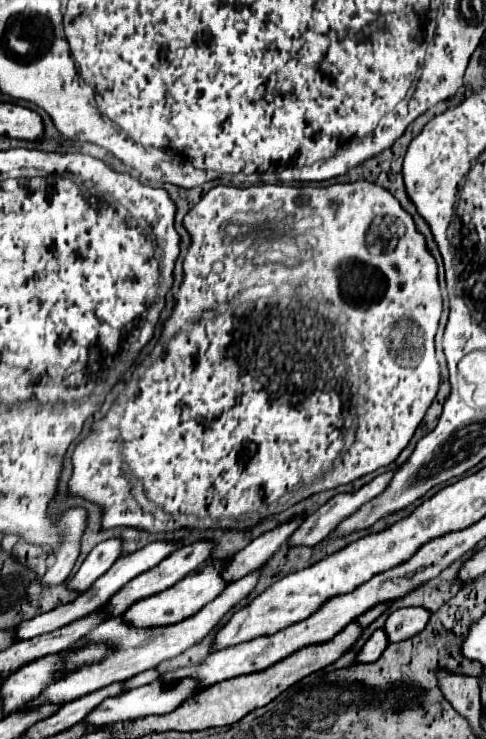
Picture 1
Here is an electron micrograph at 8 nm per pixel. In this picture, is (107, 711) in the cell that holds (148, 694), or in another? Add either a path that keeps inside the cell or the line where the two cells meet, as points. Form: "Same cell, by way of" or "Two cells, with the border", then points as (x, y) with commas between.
Same cell, by way of (108, 713)

